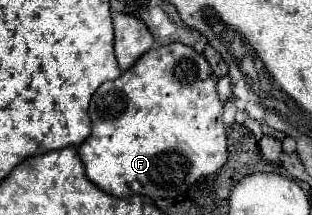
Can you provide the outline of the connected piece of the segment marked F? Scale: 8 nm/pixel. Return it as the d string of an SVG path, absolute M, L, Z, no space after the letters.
M172 42L166 46L158 46L148 50L146 54L142 54L132 68L128 68L126 72L122 72L120 78L104 82L92 96L90 100L90 120L92 120L92 132L90 136L78 146L78 154L82 158L82 164L86 168L86 176L90 178L90 182L94 182L98 188L106 190L108 194L114 196L130 196L130 194L144 194L150 198L174 198L178 194L184 194L198 178L202 176L210 176L214 172L218 172L226 158L228 158L228 138L226 138L226 126L220 120L222 118L222 102L216 94L216 82L218 76L212 72L212 68L208 66L206 58L202 54L198 54L196 50L192 50L186 44L180 42Z

